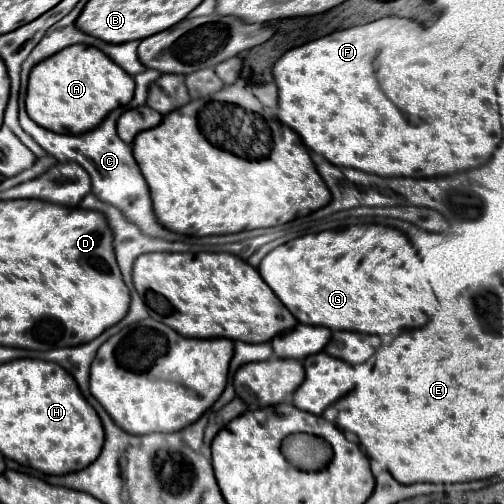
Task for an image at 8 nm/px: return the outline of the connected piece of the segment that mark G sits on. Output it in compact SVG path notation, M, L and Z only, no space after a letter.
M380 224L300 236L266 254L258 272L292 316L310 326L386 336L424 326L436 308L416 248L406 234Z

